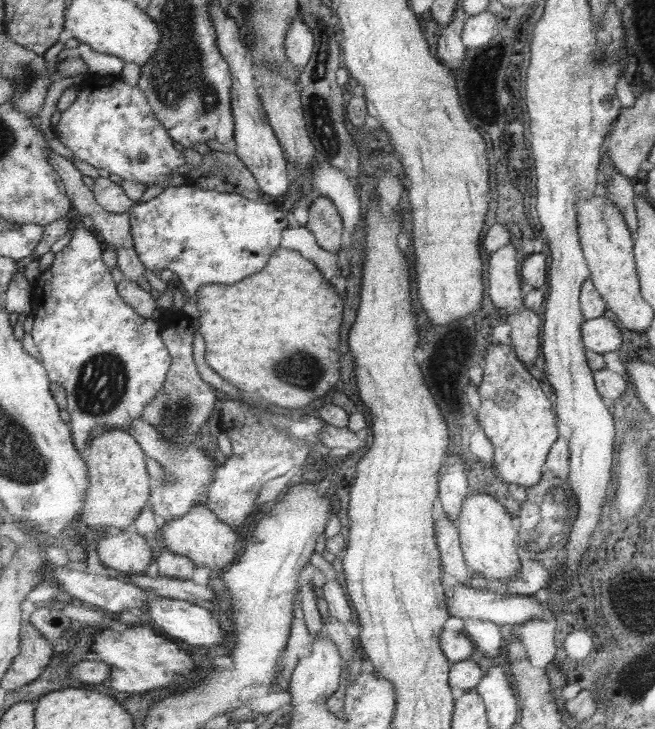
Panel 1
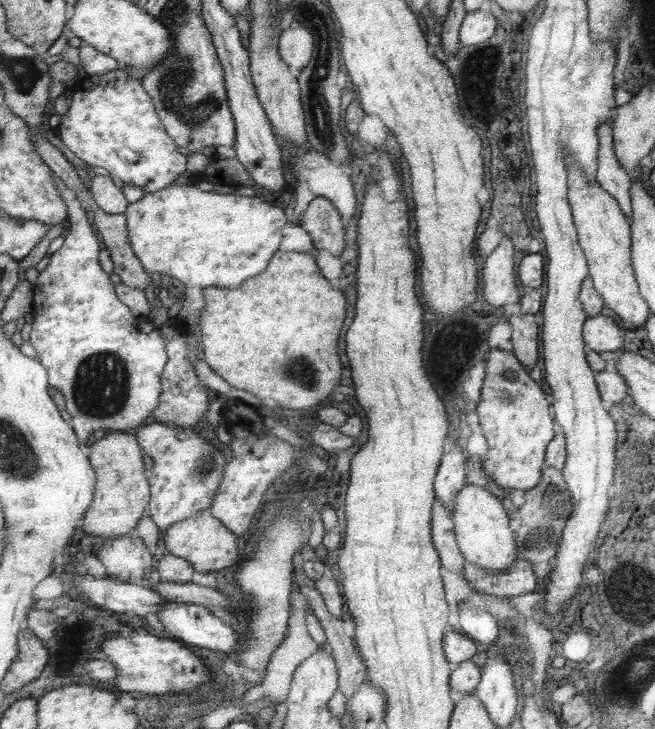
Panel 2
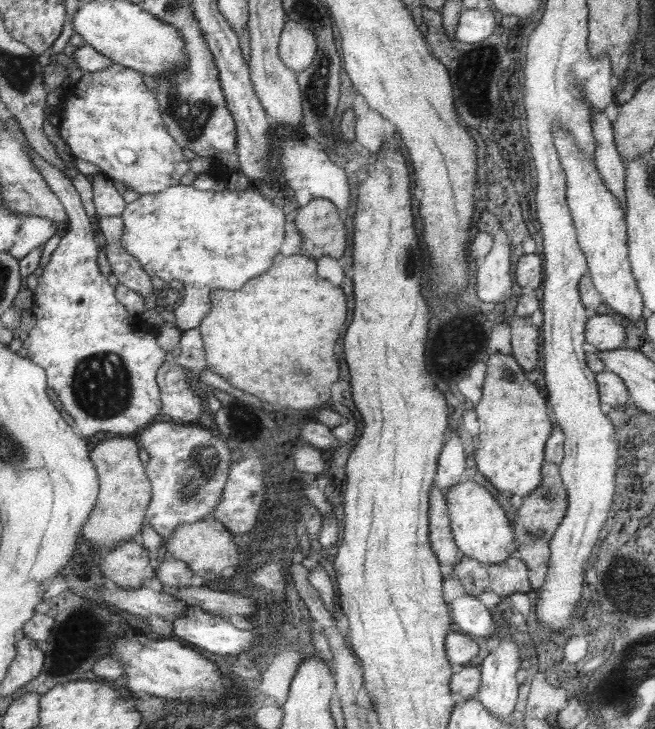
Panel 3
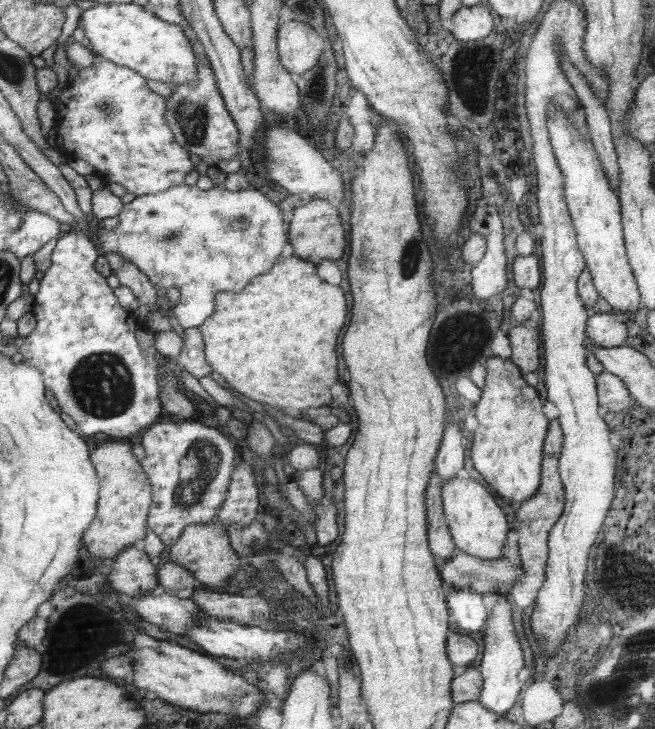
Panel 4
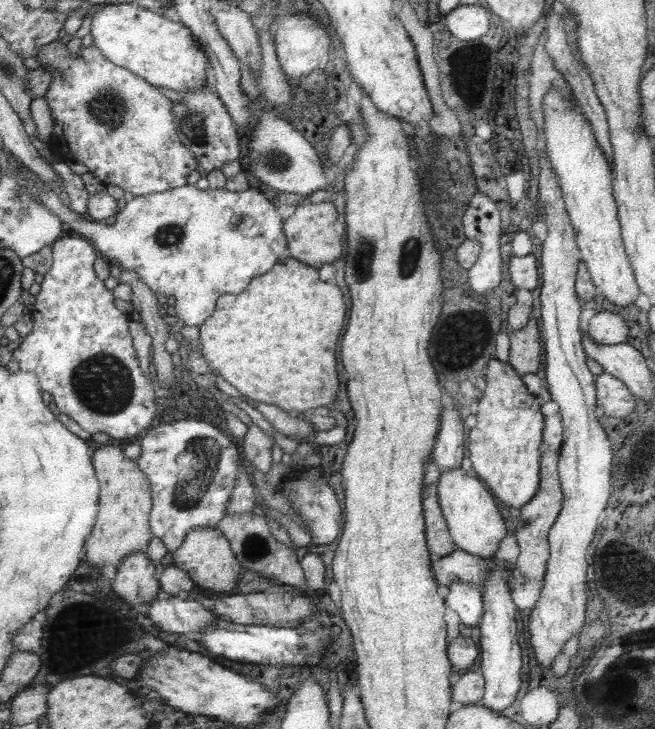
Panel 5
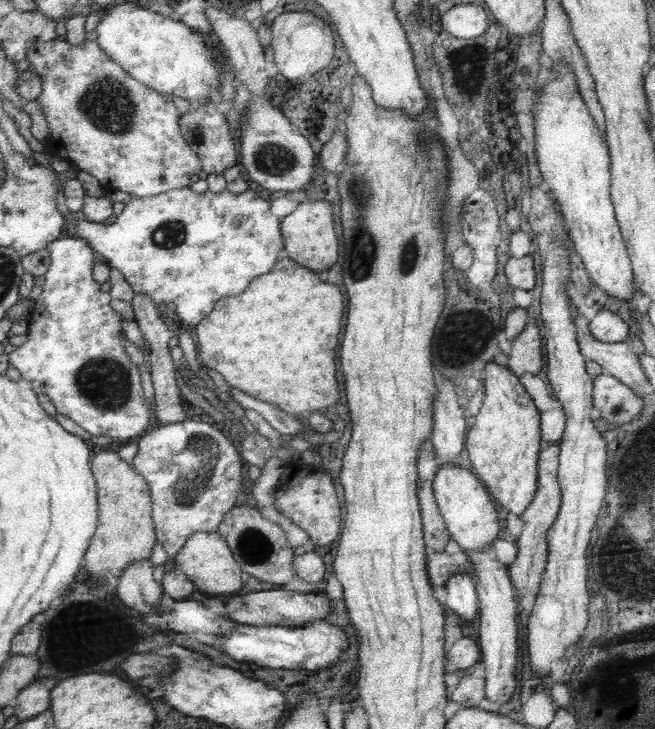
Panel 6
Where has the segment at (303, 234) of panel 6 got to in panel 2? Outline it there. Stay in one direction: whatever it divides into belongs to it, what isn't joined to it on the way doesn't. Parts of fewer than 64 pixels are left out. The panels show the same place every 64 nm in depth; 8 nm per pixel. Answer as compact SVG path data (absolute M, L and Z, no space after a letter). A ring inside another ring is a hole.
M315 198L307 208L303 222L299 224L311 232L317 250L329 250L335 256L345 254L347 222L329 198Z

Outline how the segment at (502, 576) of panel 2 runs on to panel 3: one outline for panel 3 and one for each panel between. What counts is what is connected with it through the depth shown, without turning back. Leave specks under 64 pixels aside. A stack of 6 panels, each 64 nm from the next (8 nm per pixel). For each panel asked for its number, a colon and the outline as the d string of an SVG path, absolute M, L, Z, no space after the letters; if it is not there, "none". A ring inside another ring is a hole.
3: M463 556L461 564L453 568L453 574L471 596L495 592L501 598L511 598L515 592L533 590L529 566L513 556L505 564L481 564L479 560Z

